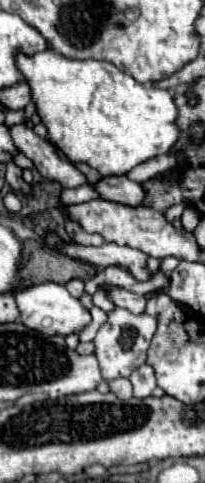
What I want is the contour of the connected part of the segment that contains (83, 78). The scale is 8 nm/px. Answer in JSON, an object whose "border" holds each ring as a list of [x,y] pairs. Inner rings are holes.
{"border":[[[46,47],[46,51],[38,51],[38,55],[18,55],[18,69],[30,87],[36,113],[48,129],[48,139],[70,161],[88,163],[100,175],[126,175],[138,163],[168,153],[180,137],[180,129],[176,127],[178,109],[172,93],[156,89],[150,83],[138,83],[108,61],[70,59],[56,53],[52,47]]]}

